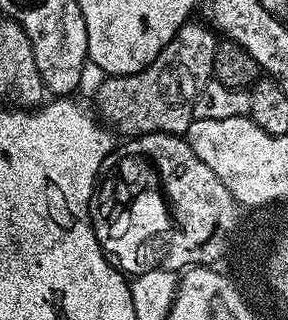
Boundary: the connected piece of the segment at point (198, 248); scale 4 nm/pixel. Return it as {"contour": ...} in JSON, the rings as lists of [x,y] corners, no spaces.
{"contour":[[[153,132],[152,134],[135,136],[127,139],[125,142],[127,144],[119,143],[114,151],[107,154],[102,163],[101,175],[104,177],[104,180],[106,176],[106,196],[110,200],[115,199],[114,204],[106,205],[104,201],[95,199],[90,209],[90,223],[94,226],[94,233],[102,244],[103,252],[113,257],[117,267],[126,274],[139,274],[156,267],[185,270],[191,266],[217,265],[217,260],[225,254],[226,247],[230,244],[230,235],[233,234],[234,227],[237,229],[240,224],[240,219],[238,220],[240,205],[228,190],[228,186],[224,186],[224,182],[220,182],[220,178],[216,178],[216,174],[212,174],[212,170],[208,170],[208,166],[204,166],[204,162],[200,162],[200,158],[196,158],[192,146],[188,146],[188,142],[182,136],[169,136],[163,132]]]}

